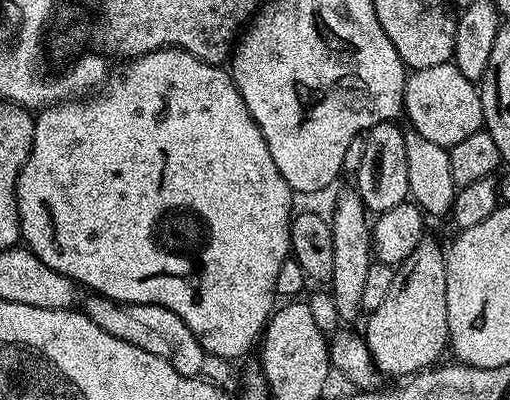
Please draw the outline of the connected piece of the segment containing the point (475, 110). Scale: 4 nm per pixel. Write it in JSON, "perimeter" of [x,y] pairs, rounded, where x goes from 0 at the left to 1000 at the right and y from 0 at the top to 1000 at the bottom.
{"perimeter":[[[886,155],[851,160],[851,170],[812,175],[798,188],[792,210],[792,285],[796,298],[800,295],[802,310],[808,313],[802,318],[814,333],[835,340],[835,350],[843,350],[843,360],[859,360],[873,370],[906,360],[906,350],[914,350],[914,340],[929,340],[929,330],[945,323],[949,310],[945,250],[935,208],[906,190],[906,180],[898,180],[898,170]]]}

